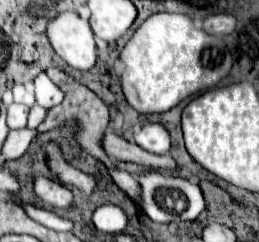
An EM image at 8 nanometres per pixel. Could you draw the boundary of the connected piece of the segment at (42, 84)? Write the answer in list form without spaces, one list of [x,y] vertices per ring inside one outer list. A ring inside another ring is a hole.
[[[44,72],[36,76],[34,88],[36,88],[36,104],[38,106],[48,110],[48,108],[52,108],[52,106],[62,102],[62,92],[48,80],[48,76]]]

